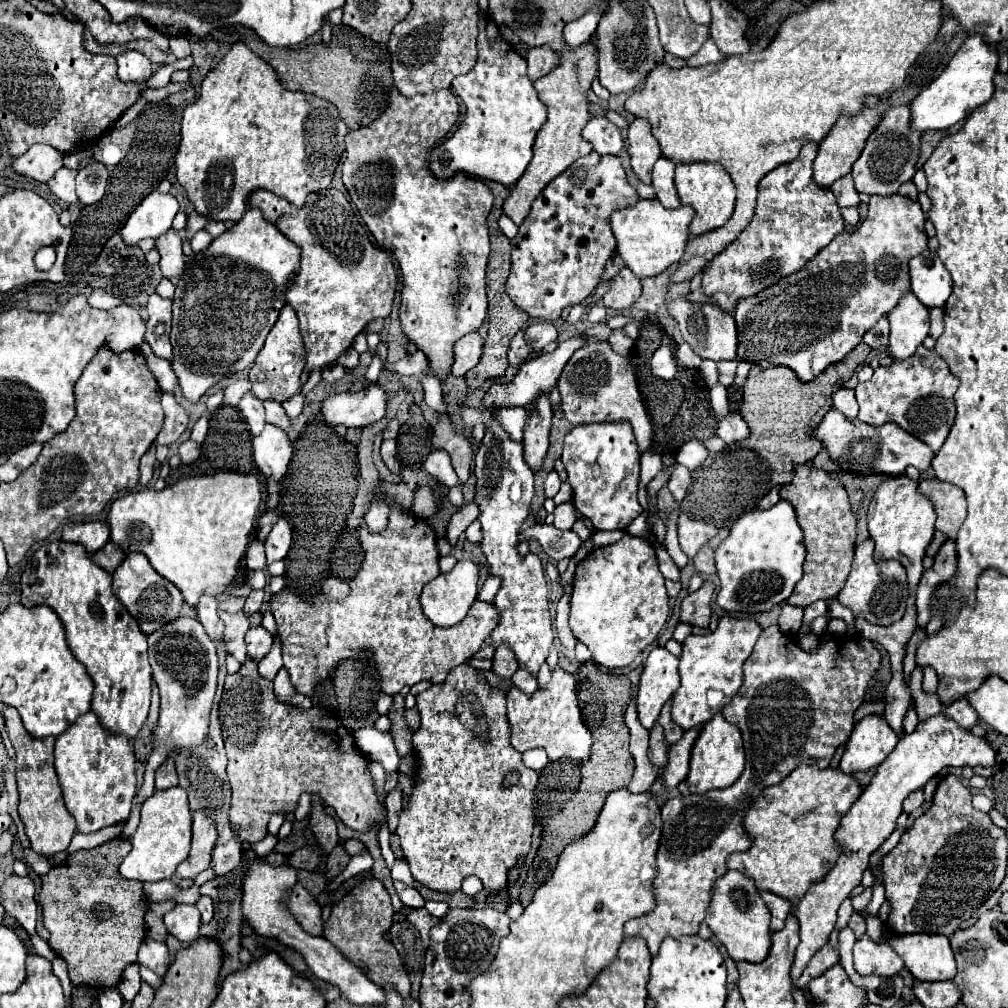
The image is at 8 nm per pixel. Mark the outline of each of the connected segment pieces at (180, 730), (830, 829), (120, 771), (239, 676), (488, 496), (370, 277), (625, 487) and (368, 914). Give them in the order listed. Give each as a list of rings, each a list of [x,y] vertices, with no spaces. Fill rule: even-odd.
[[[178,617],[164,627],[148,635],[148,657],[152,665],[152,677],[160,691],[160,721],[154,733],[154,751],[146,765],[144,787],[152,791],[154,769],[168,757],[176,747],[200,745],[208,733],[208,717],[216,691],[218,657],[212,639],[204,627],[190,617]]]
[[[816,761],[802,763],[786,779],[782,779],[780,785],[764,789],[764,793],[748,809],[744,825],[746,831],[750,831],[754,845],[748,851],[732,853],[726,861],[728,869],[742,871],[746,877],[754,879],[758,891],[772,891],[792,903],[798,903],[814,883],[818,883],[828,875],[830,867],[840,857],[842,851],[834,833],[840,827],[840,819],[848,813],[848,809],[860,797],[860,793],[862,787],[852,775],[844,775],[840,769],[832,769],[832,767],[820,769]]]
[[[88,711],[80,719],[76,719],[76,723],[68,727],[68,731],[56,737],[54,757],[56,757],[54,765],[56,765],[60,785],[62,785],[66,807],[74,815],[80,833],[94,833],[98,829],[104,829],[104,827],[110,827],[128,819],[130,809],[132,809],[132,799],[136,795],[136,773],[134,773],[136,755],[134,755],[132,741],[126,735],[110,733],[108,729],[102,727],[96,713]]]
[[[246,659],[238,673],[226,677],[220,723],[228,755],[226,773],[232,787],[230,823],[246,843],[256,843],[266,835],[272,813],[290,815],[302,793],[318,793],[350,829],[368,831],[372,823],[380,829],[386,809],[374,793],[368,759],[354,747],[352,733],[340,719],[322,709],[300,711],[280,703],[274,697],[272,681],[258,675],[254,659]],[[248,729],[256,729],[252,741]]]
[[[496,417],[490,419],[486,435],[476,449],[474,457],[474,473],[476,473],[476,501],[480,505],[482,523],[482,551],[490,563],[490,573],[502,577],[502,589],[494,599],[494,607],[498,609],[502,621],[490,633],[494,645],[508,643],[520,665],[528,665],[530,673],[538,673],[540,665],[548,657],[548,649],[554,639],[550,611],[548,611],[548,585],[544,577],[544,569],[540,557],[528,553],[520,557],[518,553],[518,531],[528,517],[530,499],[534,495],[534,473],[524,461],[524,451],[520,441],[512,441],[510,435],[500,427]]]
[[[324,189],[318,195],[308,195],[306,205],[288,219],[280,219],[276,227],[296,245],[302,247],[302,265],[300,273],[294,277],[294,283],[288,287],[286,299],[288,305],[296,311],[300,319],[300,333],[304,337],[306,349],[306,369],[324,369],[336,363],[336,357],[346,351],[354,337],[372,321],[372,319],[386,319],[392,309],[392,299],[396,293],[396,269],[386,251],[374,247],[366,229],[358,223],[356,213],[352,211],[346,197],[336,189]]]
[[[594,423],[572,427],[564,439],[562,463],[574,491],[578,511],[592,521],[594,529],[626,529],[640,513],[640,453],[632,427],[626,423]]]
[[[364,879],[350,893],[346,893],[334,907],[326,923],[324,937],[330,939],[366,977],[378,987],[394,987],[402,997],[410,997],[410,979],[400,961],[398,951],[384,939],[384,931],[392,925],[392,903],[390,895],[378,879]]]

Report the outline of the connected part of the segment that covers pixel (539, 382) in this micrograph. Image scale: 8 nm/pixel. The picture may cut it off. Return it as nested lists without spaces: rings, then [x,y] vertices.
[[[578,335],[578,337],[572,337],[568,341],[562,341],[558,343],[558,347],[552,351],[552,353],[546,353],[546,355],[538,355],[534,359],[528,359],[520,369],[518,373],[514,375],[514,381],[508,383],[508,385],[494,385],[488,395],[486,395],[486,405],[492,405],[494,411],[496,409],[504,409],[504,407],[524,407],[526,403],[530,403],[532,399],[540,397],[540,395],[546,395],[552,391],[552,387],[556,385],[564,365],[570,361],[572,353],[580,347],[584,347],[588,343],[588,337],[586,335]]]

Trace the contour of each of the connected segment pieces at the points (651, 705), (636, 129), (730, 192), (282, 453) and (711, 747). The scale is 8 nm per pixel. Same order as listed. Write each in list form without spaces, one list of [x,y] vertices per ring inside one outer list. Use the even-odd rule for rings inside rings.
[[[654,647],[644,663],[638,689],[638,717],[648,731],[654,727],[662,705],[674,695],[678,685],[678,657],[664,647]]]
[[[634,119],[628,125],[626,139],[628,139],[628,155],[632,171],[644,185],[650,185],[652,165],[662,155],[654,135],[650,133],[650,123],[644,119]]]
[[[676,163],[676,175],[674,175],[678,197],[684,205],[694,207],[696,217],[690,223],[688,235],[698,237],[708,231],[720,229],[728,223],[728,219],[734,213],[736,203],[736,191],[730,175],[720,167],[718,163]]]
[[[266,425],[262,435],[252,439],[252,447],[254,447],[254,461],[258,469],[266,477],[280,483],[286,477],[290,459],[294,455],[294,447],[288,435],[276,425]]]
[[[720,713],[714,715],[712,721],[704,725],[700,739],[696,739],[696,747],[690,759],[690,773],[688,773],[688,789],[692,793],[706,793],[710,789],[724,789],[732,785],[740,773],[744,771],[744,745],[740,729],[730,725]]]

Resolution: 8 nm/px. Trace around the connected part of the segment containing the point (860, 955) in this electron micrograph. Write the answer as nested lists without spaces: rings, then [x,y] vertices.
[[[864,935],[862,939],[858,939],[854,943],[854,969],[861,976],[879,975],[881,977],[890,978],[902,971],[902,959],[900,955],[888,945],[888,941],[874,941],[868,935]]]

